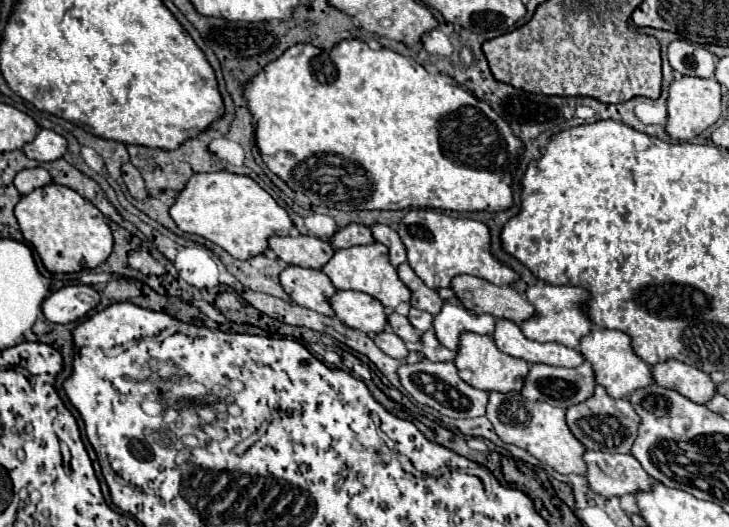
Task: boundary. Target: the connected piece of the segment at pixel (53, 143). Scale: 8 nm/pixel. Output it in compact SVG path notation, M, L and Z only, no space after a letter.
M39 130L37 136L31 142L27 142L21 150L27 158L49 162L61 158L67 152L67 140L53 130Z

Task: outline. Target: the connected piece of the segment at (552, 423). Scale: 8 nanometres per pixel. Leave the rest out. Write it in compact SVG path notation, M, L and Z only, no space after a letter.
M489 392L487 412L485 416L493 424L495 434L505 442L519 446L533 454L543 464L551 466L559 474L585 474L583 454L585 448L581 442L573 438L565 424L565 410L549 406L545 402L529 402L523 398L521 392Z

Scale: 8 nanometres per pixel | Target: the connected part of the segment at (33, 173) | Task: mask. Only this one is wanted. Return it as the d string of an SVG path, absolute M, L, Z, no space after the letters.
M43 168L21 170L21 172L15 176L15 180L13 180L15 188L19 190L19 194L29 194L29 192L33 192L35 188L41 188L41 186L45 186L45 184L49 184L49 182L51 182L49 172L43 170Z

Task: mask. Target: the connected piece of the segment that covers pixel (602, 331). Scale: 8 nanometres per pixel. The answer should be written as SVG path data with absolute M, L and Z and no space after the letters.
M593 328L587 336L579 342L581 356L593 366L595 382L601 384L611 398L627 398L633 390L645 388L653 384L651 368L633 354L633 348L629 346L629 336L621 334L619 330L607 330L607 328Z

